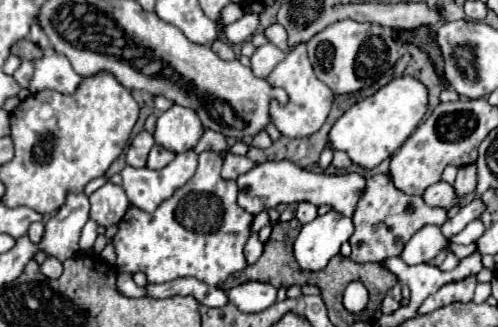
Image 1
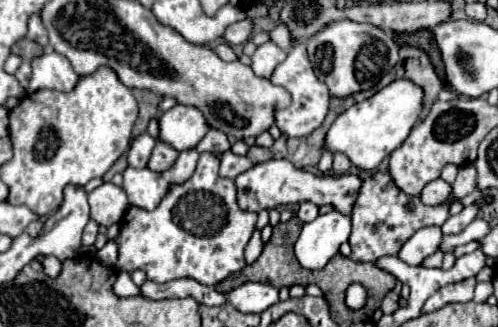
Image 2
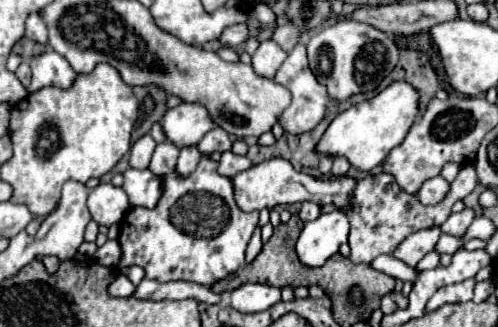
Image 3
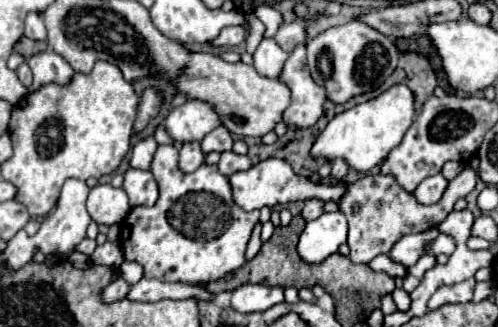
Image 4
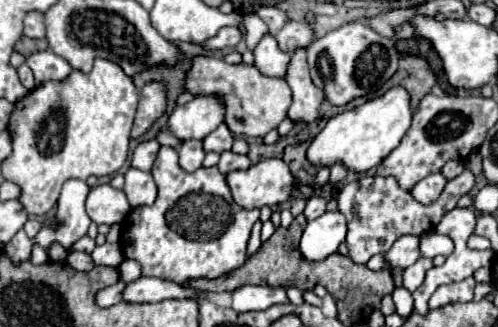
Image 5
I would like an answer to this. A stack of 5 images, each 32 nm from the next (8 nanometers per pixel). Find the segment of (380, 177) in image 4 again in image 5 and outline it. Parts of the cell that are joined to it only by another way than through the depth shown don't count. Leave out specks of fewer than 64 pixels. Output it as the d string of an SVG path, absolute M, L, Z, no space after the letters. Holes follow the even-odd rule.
M464 168L460 176L448 180L444 192L434 202L434 206L420 204L412 198L412 194L396 184L394 176L362 176L356 182L344 184L338 196L338 210L348 220L348 236L346 246L350 250L350 260L366 264L376 254L386 254L390 246L404 234L424 234L436 228L436 224L444 218L446 212L454 210L456 202L474 188L476 176Z

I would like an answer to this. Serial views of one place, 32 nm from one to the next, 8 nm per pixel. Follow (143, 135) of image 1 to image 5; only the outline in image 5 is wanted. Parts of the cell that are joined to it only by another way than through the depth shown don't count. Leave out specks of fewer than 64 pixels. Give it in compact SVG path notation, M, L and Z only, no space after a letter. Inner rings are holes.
M144 140L136 146L134 154L132 154L132 168L138 170L150 170L152 168L152 160L156 158L160 144L156 140Z

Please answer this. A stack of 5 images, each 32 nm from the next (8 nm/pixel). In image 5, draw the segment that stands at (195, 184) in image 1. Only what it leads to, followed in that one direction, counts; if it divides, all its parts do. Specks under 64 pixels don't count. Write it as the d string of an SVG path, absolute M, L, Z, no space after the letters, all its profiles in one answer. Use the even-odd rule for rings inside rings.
M162 146L152 168L152 175L158 186L158 198L152 206L132 208L122 222L122 250L126 258L136 260L142 266L144 276L154 276L172 282L188 282L198 278L220 278L246 262L246 244L250 230L260 216L260 210L244 210L234 204L226 176L212 168L198 168L196 172L184 172L178 163L178 152Z

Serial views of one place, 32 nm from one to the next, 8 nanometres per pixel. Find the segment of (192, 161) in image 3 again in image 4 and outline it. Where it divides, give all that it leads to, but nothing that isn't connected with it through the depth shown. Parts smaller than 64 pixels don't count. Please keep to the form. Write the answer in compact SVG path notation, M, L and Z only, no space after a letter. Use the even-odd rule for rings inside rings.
M198 142L184 144L184 146L180 148L180 164L178 164L178 166L180 166L180 170L182 170L184 174L194 172L202 162L204 162L204 154L200 152Z

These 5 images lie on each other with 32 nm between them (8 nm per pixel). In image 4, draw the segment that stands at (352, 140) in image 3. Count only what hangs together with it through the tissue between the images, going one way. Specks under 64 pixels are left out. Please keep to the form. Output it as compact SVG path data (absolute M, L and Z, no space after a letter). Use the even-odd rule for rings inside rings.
M394 84L380 96L336 114L312 146L312 156L320 156L326 160L344 158L350 164L350 168L358 172L372 170L388 156L392 148L396 148L402 142L406 130L412 126L416 116L414 102L416 96L406 84Z

